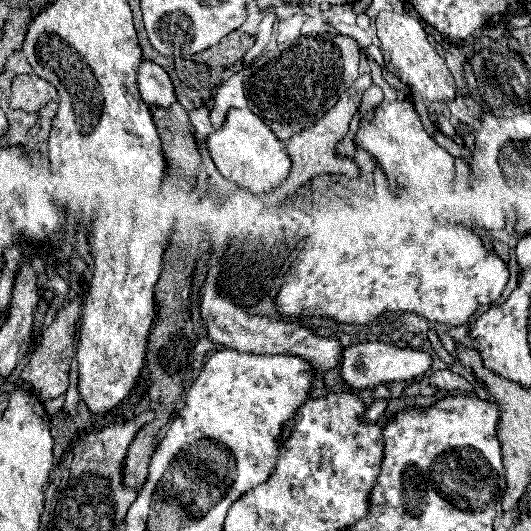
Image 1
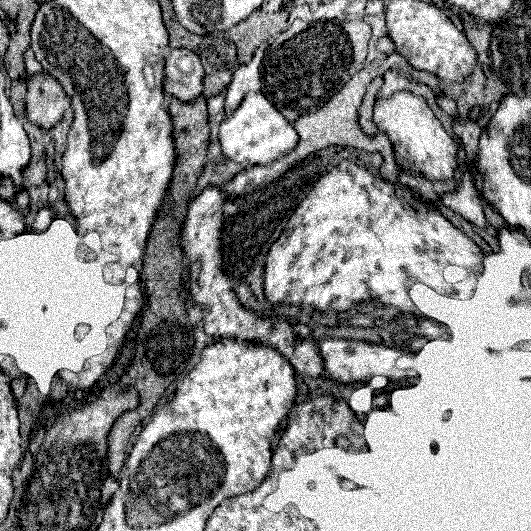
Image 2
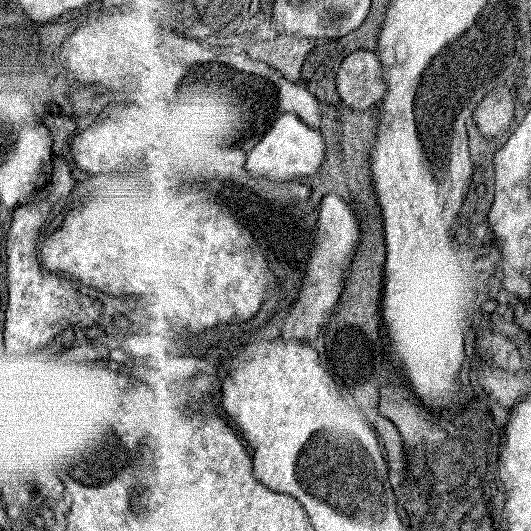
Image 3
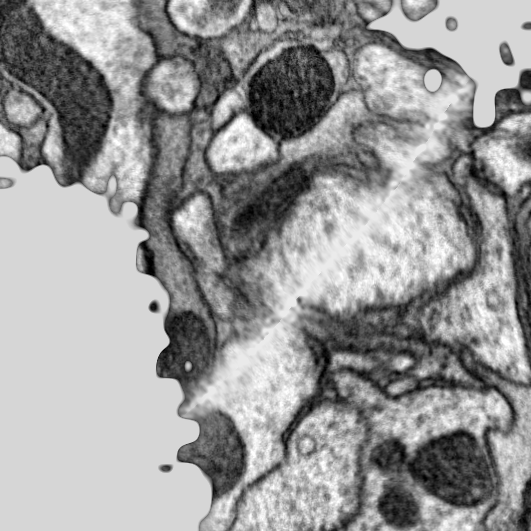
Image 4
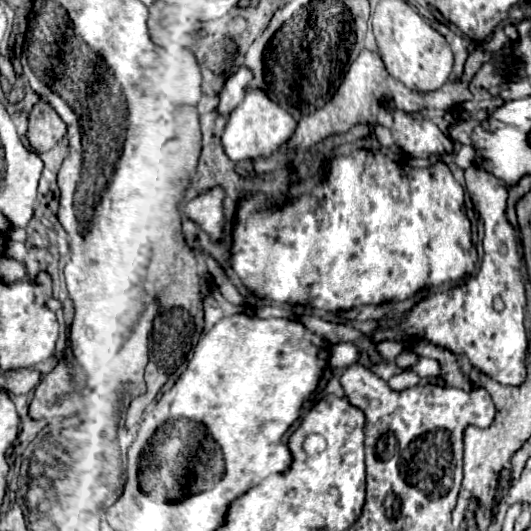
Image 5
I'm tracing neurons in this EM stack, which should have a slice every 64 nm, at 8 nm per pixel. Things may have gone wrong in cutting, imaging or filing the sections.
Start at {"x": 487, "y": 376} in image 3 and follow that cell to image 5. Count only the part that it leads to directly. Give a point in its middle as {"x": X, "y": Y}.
{"x": 19, "y": 383}

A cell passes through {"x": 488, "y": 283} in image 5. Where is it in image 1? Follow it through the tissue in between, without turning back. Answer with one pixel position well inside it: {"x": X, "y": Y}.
{"x": 501, "y": 334}

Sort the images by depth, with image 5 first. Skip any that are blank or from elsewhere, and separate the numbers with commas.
5, 4, 3, 2, 1

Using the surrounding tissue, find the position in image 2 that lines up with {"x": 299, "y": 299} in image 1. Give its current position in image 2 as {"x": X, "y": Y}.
{"x": 283, "y": 287}

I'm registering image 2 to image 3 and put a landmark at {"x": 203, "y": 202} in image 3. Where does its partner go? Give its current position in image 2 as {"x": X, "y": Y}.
{"x": 335, "y": 168}

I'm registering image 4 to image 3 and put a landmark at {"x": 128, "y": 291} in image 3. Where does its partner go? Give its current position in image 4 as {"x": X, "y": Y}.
{"x": 407, "y": 302}

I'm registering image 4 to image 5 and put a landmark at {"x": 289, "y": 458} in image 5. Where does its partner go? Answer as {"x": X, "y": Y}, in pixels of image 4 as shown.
{"x": 286, "y": 455}

